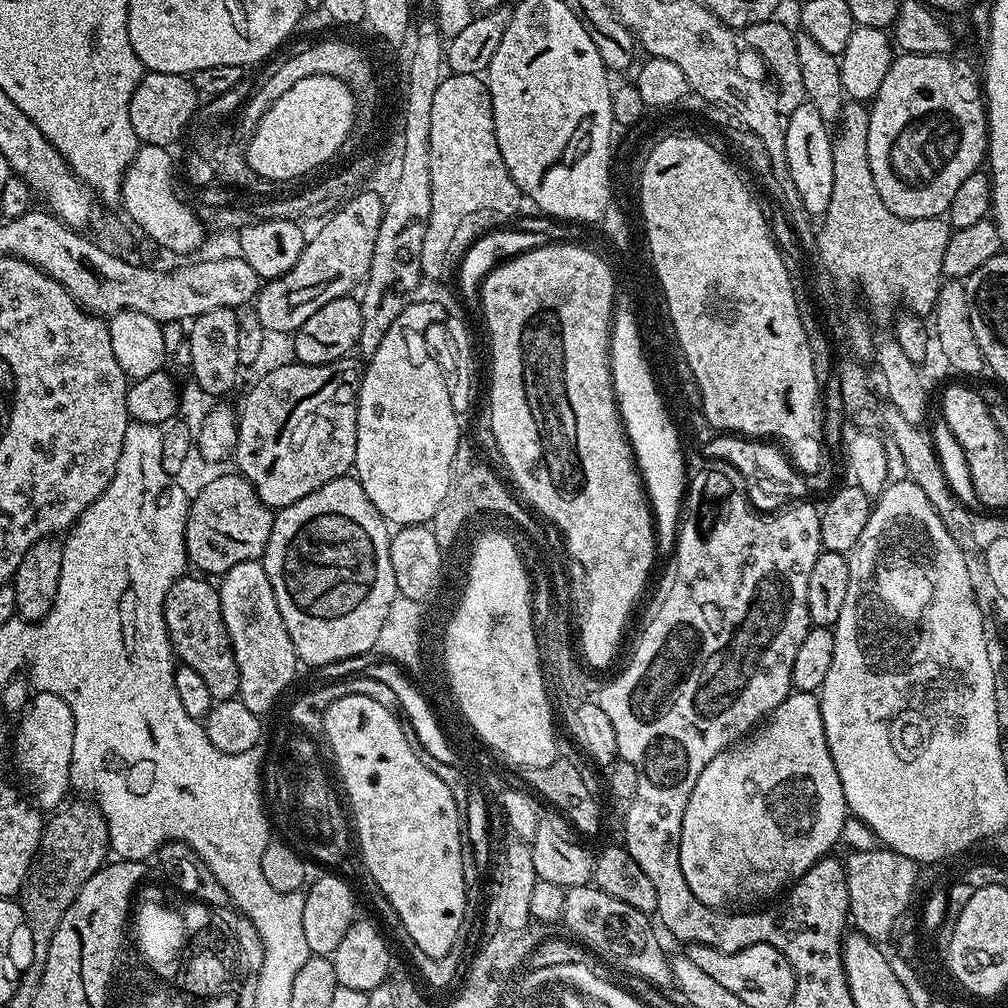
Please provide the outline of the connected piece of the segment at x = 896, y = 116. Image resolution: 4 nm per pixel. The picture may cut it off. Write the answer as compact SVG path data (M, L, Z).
M906 52L897 55L892 61L886 78L882 78L882 86L878 90L875 100L871 101L868 117L870 118L870 138L868 139L868 153L870 154L870 173L874 174L874 184L878 186L878 194L882 194L882 202L894 210L901 218L910 219L934 219L943 217L947 213L950 201L953 200L958 186L962 181L970 178L985 163L988 151L988 117L986 115L986 97L982 91L978 72L971 68L964 60L951 60L948 54L931 56L930 54L918 54Z

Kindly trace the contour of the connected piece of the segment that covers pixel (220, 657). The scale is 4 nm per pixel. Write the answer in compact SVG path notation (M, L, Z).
M192 574L176 580L164 599L164 625L177 661L183 667L195 670L205 680L213 701L219 702L233 699L239 693L240 675L230 634L222 618L219 591L207 582L207 579Z

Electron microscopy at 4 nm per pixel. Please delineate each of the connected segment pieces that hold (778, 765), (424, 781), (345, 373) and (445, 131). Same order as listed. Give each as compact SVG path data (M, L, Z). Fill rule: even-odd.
M791 691L781 704L777 704L773 712L755 730L747 733L739 742L723 748L716 757L698 774L698 782L694 782L694 790L690 790L690 802L686 802L686 810L682 818L682 834L680 835L680 865L686 878L686 886L706 906L721 910L736 910L739 904L752 906L755 900L764 900L775 892L783 893L785 889L796 883L796 880L810 866L814 866L822 857L833 851L836 839L844 828L844 819L849 819L848 798L842 790L843 780L838 778L838 770L834 766L834 758L830 746L826 742L826 730L822 722L820 697L816 692Z
M365 696L338 698L323 714L322 732L328 735L344 792L352 803L350 816L354 821L354 836L360 839L360 852L373 882L396 911L410 943L422 950L425 956L440 962L444 955L451 953L458 938L468 897L464 890L464 863L460 849L462 813L458 806L454 806L454 794L450 794L448 780L420 761L421 753L414 747L405 725L396 721L395 714L384 703L383 699Z
M352 358L335 360L329 364L302 364L293 362L282 366L278 370L270 370L263 373L260 381L244 396L244 405L238 408L238 427L236 430L236 451L234 453L235 467L239 475L246 477L254 486L258 498L267 508L279 510L298 502L298 498L306 498L314 490L326 486L326 482L337 480L339 476L349 475L353 471L356 462L356 400L360 397L361 365L356 365Z
M448 74L441 79L431 107L429 138L430 218L426 226L426 238L422 242L420 270L425 281L451 281L457 275L457 269L468 248L477 239L507 225L507 220L512 222L517 219L522 193L510 170L506 170L506 162L498 150L492 99L487 83L479 75Z

